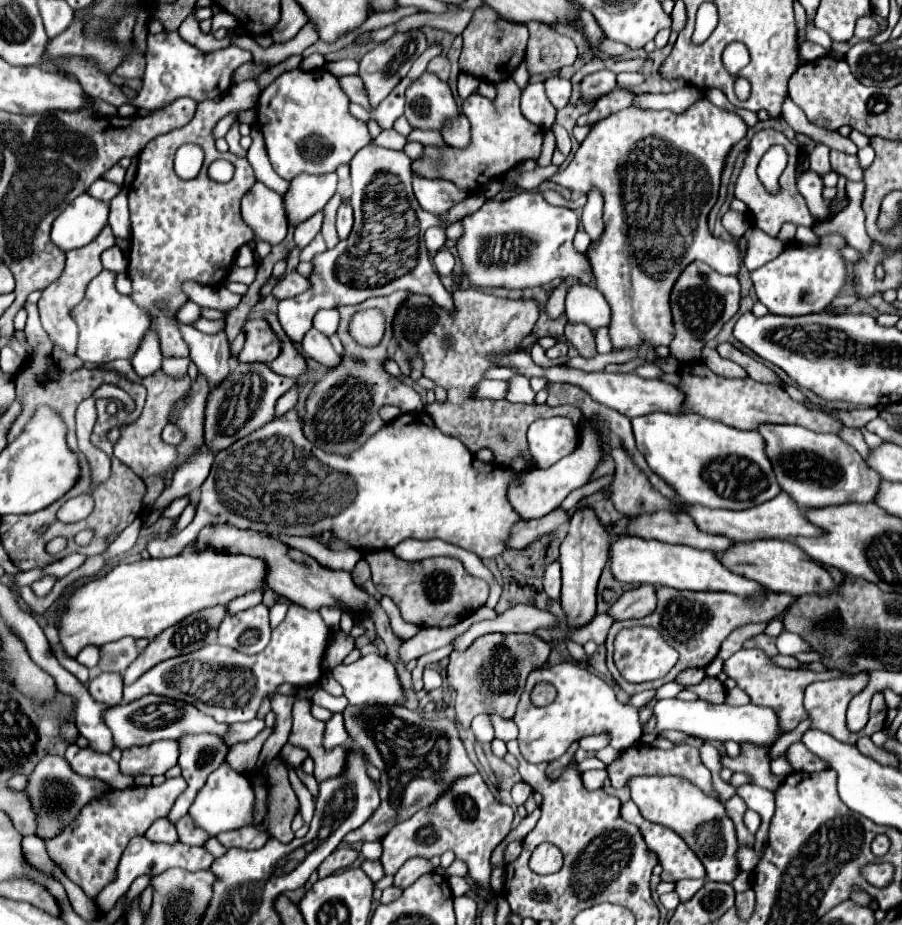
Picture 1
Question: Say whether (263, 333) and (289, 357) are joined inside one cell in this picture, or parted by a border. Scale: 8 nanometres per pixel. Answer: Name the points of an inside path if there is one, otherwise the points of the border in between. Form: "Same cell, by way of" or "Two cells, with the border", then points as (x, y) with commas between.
Two cells, with the border (265, 318), (271, 323), (272, 329), (279, 335), (282, 342), (280, 355), (268, 365)

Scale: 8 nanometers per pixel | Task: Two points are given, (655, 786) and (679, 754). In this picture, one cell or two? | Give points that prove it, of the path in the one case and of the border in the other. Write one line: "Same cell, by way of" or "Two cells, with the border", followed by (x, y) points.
Two cells, with the border (628, 786), (629, 780), (634, 777), (654, 775), (676, 776), (687, 779), (696, 787), (699, 787), (706, 795), (716, 798)

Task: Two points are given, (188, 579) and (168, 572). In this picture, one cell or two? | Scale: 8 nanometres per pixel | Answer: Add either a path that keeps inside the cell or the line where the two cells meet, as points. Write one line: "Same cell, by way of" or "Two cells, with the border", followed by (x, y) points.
Same cell, by way of (178, 570)

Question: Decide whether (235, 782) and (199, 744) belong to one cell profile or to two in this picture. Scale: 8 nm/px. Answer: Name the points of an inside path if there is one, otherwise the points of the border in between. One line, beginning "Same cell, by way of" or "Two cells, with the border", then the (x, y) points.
Two cells, with the border (188, 814), (198, 791), (206, 784), (208, 775), (220, 767), (222, 763), (227, 762)

